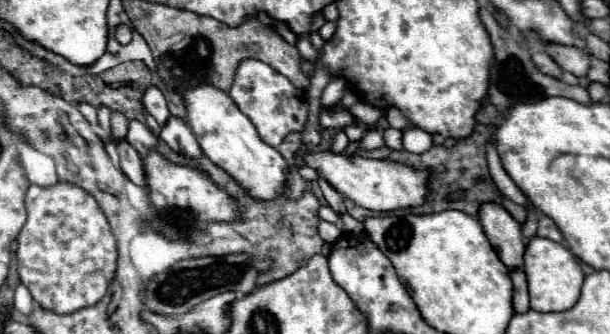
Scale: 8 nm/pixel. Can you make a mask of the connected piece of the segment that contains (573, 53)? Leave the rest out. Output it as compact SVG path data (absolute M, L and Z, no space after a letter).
M547 44L543 48L563 70L575 74L577 78L587 76L589 72L589 56L579 48L565 48L559 44Z

